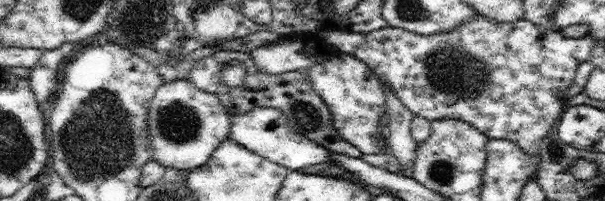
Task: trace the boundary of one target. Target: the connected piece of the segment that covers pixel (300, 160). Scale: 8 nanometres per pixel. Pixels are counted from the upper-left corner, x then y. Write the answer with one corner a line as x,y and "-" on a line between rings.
273,107
254,108
245,114
233,114
231,124
229,139
236,140
260,157
286,166
290,171
296,171
297,168
305,168
311,164
323,164
332,157
330,150
324,149
317,142
295,132
288,125
285,115

